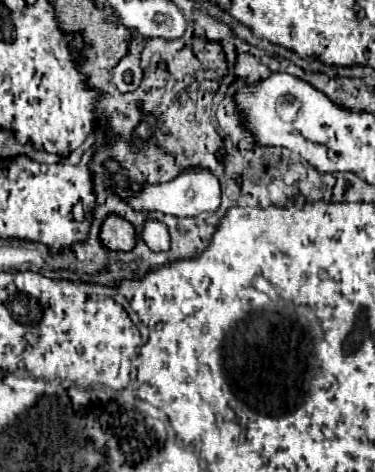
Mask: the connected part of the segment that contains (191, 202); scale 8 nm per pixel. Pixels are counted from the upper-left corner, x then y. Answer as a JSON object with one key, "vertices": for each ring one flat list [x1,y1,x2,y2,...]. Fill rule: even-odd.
{"vertices":[[110,162,108,168,112,170,112,176,118,180,118,194,134,210,140,210,140,212,154,212,156,210,156,212,162,212,162,214,172,214,172,216,184,218,184,216,198,216,202,212,214,212,220,206,220,186,218,186,218,180,212,176,212,172,204,172,200,168,194,168,190,172,180,174,172,182,164,182,164,184,158,184,158,186,146,184,142,192,132,192,132,190,128,190,128,180,126,180,126,174,120,168,120,164]]}

